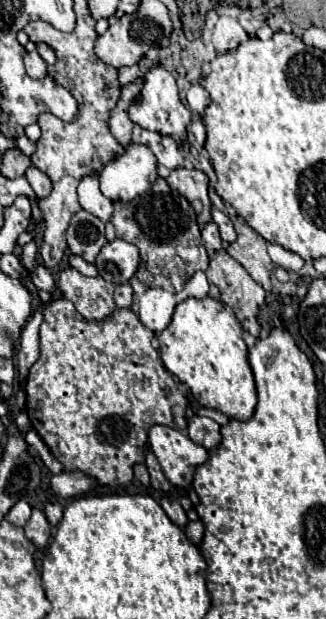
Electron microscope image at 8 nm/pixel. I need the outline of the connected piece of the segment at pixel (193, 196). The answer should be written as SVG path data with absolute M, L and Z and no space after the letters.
M174 169L166 179L172 189L184 195L198 215L198 223L206 225L212 221L212 203L208 199L208 177L198 169Z

